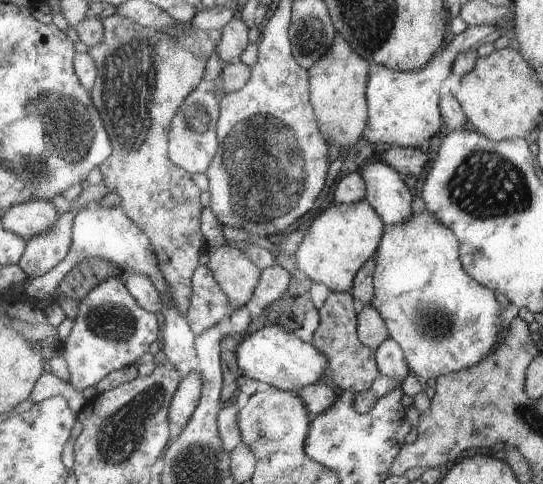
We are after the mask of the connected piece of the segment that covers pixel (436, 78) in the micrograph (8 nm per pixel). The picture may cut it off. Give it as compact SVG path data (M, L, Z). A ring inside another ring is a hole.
M494 23L468 26L454 36L450 44L434 55L434 58L421 71L405 73L386 65L371 63L371 73L367 84L369 123L361 138L374 144L398 145L401 147L430 148L430 140L438 134L442 119L441 99L447 87L444 82L453 72L453 64L458 55L466 51L478 51L482 45L498 40L507 30Z

